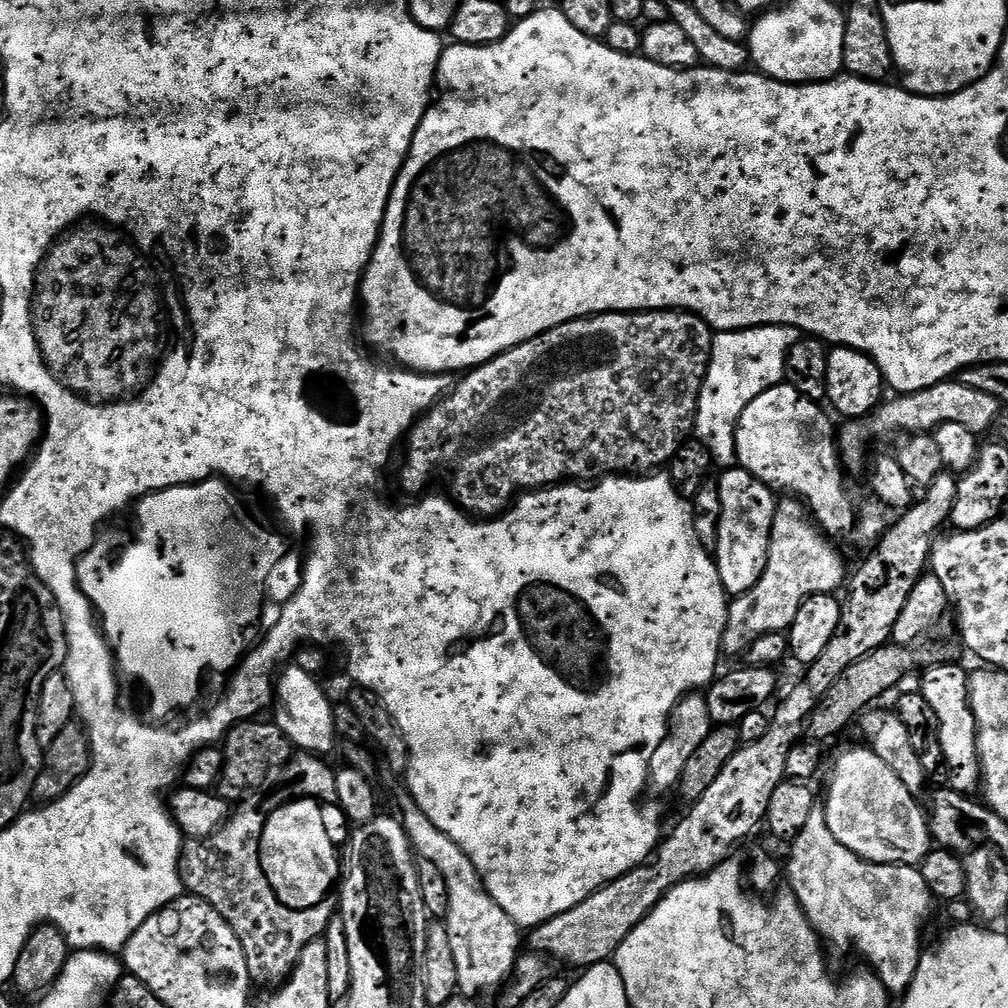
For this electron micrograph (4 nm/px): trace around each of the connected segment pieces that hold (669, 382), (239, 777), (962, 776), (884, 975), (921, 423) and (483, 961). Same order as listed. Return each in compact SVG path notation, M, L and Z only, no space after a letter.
M653 310L651 312L599 312L596 316L583 316L580 320L571 320L562 326L554 326L550 330L546 330L542 334L538 334L534 338L530 338L526 342L522 342L518 346L514 346L510 350L506 350L501 356L495 356L492 360L487 360L484 364L479 364L477 368L465 371L459 377L460 380L451 385L450 391L442 399L437 402L432 408L428 409L416 425L413 426L411 432L406 437L406 448L408 444L408 453L404 456L404 465L400 468L400 484L408 492L416 492L420 494L425 491L424 488L431 482L435 476L441 476L442 479L448 480L447 491L450 493L451 499L459 504L465 512L471 514L476 518L495 518L505 511L519 497L525 492L533 491L537 488L550 488L553 484L562 484L565 482L595 482L603 480L606 476L615 476L617 474L652 474L657 470L663 469L665 465L672 459L680 445L685 443L693 435L696 427L696 411L698 410L698 398L700 391L704 385L704 379L708 373L708 364L712 361L712 338L714 332L709 328L708 323L700 316L695 316L693 312L685 312L683 310Z
M264 718L245 720L229 728L222 751L225 761L218 795L229 802L243 802L262 791L266 785L274 782L274 778L278 778L283 767L292 761L294 755L286 734L282 734L276 723L268 721L267 724Z
M959 663L938 664L923 669L924 681L918 684L926 702L934 706L934 714L940 727L940 754L943 763L948 764L947 783L955 790L972 794L981 787L980 756L976 753L976 719L972 703L968 700L969 673L959 668Z
M818 806L810 814L806 826L791 841L792 853L786 860L786 878L792 882L791 891L795 892L804 907L804 913L810 918L816 932L825 945L836 948L856 948L869 960L871 971L879 976L884 987L892 994L907 992L914 974L920 965L922 947L920 939L924 936L924 927L932 916L934 897L926 878L922 878L919 867L910 864L875 864L864 860L858 854L846 850L826 820L823 807Z
M941 382L917 392L905 392L892 399L896 400L885 399L867 416L849 419L844 424L845 428L839 429L838 451L843 467L849 473L863 470L871 440L888 440L891 436L899 437L901 434L928 434L944 423L952 422L961 423L970 431L983 434L987 428L989 431L995 425L1002 407L1000 401L990 398L990 394L982 394L982 390L970 390L970 386L959 382Z
M401 790L396 796L396 804L400 807L399 819L404 825L408 841L412 844L413 853L426 862L434 862L438 870L442 870L442 878L446 878L446 890L450 890L450 906L446 923L450 934L450 946L454 949L454 964L458 966L458 989L465 997L480 996L491 988L499 989L511 977L512 968L522 952L522 932L515 922L494 902L494 898L486 890L474 862L454 842L454 838L446 838L426 814L418 806L411 792Z

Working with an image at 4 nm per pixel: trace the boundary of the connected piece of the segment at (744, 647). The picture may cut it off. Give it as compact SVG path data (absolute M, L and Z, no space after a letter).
M784 498L776 505L774 526L770 530L770 550L762 578L746 594L735 597L728 605L722 652L725 657L747 653L749 646L762 634L787 633L806 598L823 592L832 594L846 584L844 560L836 553L833 541L813 521L805 505L796 498Z

